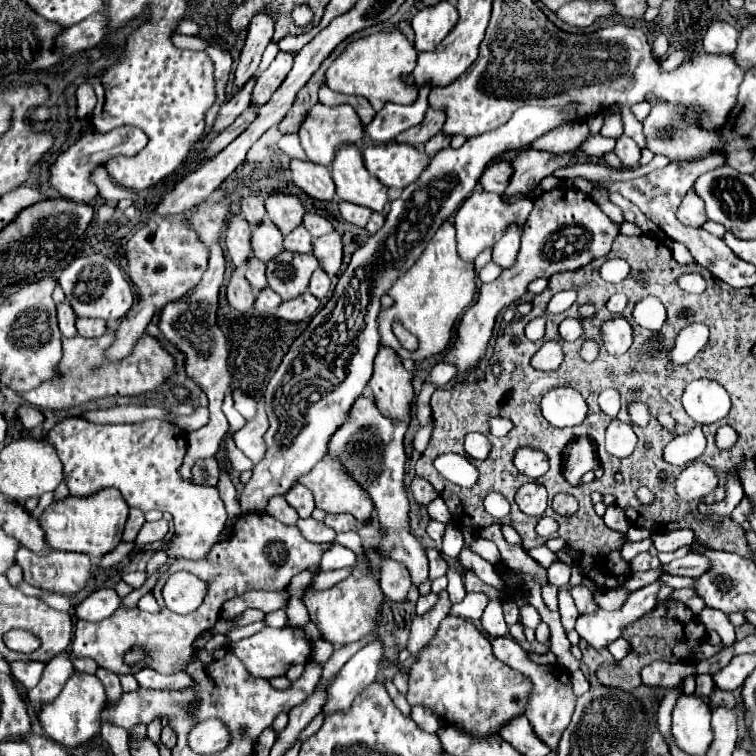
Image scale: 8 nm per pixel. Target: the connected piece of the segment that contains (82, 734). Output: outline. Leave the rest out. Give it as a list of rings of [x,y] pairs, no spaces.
[[[74,670],[68,682],[64,684],[62,692],[54,700],[54,704],[46,704],[46,708],[42,708],[42,716],[38,716],[38,720],[48,738],[52,738],[54,742],[62,744],[68,750],[74,750],[88,744],[100,734],[100,714],[104,706],[106,706],[106,692],[98,676]]]

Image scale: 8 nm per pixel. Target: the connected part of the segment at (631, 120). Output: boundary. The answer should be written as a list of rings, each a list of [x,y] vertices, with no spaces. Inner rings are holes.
[[[610,108],[610,112],[618,112],[622,114],[622,120],[624,120],[624,134],[634,138],[640,148],[644,148],[644,134],[642,134],[642,124],[634,118],[634,114],[630,112],[630,108]]]

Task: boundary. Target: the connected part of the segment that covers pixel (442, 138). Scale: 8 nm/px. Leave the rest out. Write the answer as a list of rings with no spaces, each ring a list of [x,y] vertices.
[[[438,132],[436,136],[432,136],[432,138],[424,144],[424,150],[426,150],[430,156],[434,156],[434,152],[450,146],[450,141],[451,136],[444,134],[444,132]]]

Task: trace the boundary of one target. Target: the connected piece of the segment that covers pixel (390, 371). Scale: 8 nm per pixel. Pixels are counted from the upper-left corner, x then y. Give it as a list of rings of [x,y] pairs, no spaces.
[[[380,346],[376,358],[374,358],[374,374],[370,378],[370,390],[374,392],[376,404],[384,416],[390,416],[394,420],[410,420],[410,402],[414,396],[412,390],[412,374],[402,366],[402,358],[388,346]]]

